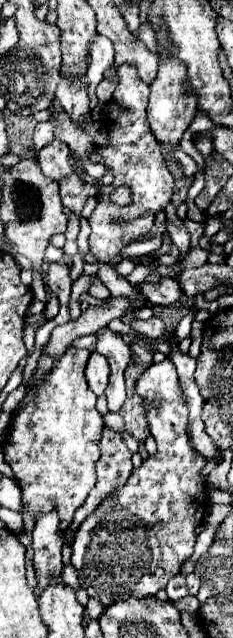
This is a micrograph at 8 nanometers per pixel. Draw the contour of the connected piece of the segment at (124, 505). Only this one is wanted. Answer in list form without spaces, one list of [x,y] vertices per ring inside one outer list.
[[[166,358],[146,368],[136,382],[136,394],[146,402],[146,418],[158,450],[142,460],[142,466],[130,474],[126,486],[120,486],[116,494],[110,494],[104,504],[100,504],[94,514],[80,524],[72,542],[72,564],[78,570],[80,586],[88,592],[88,596],[98,598],[104,606],[116,600],[126,600],[128,596],[154,596],[158,590],[166,588],[168,580],[180,572],[184,560],[192,556],[198,536],[196,530],[202,526],[208,510],[206,482],[200,476],[206,460],[200,458],[188,444],[188,404],[184,402],[184,394],[180,394],[180,382],[172,360]]]

